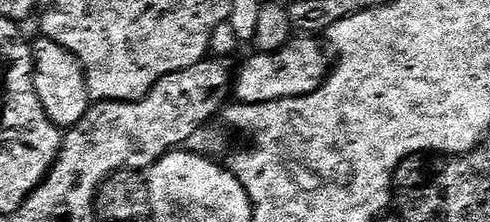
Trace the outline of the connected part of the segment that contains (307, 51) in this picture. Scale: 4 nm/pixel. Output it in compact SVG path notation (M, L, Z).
M315 37L299 38L303 39L292 38L279 51L271 54L253 54L252 59L237 71L233 83L234 98L239 103L275 103L279 99L301 98L322 87L329 74L324 44L319 44Z

